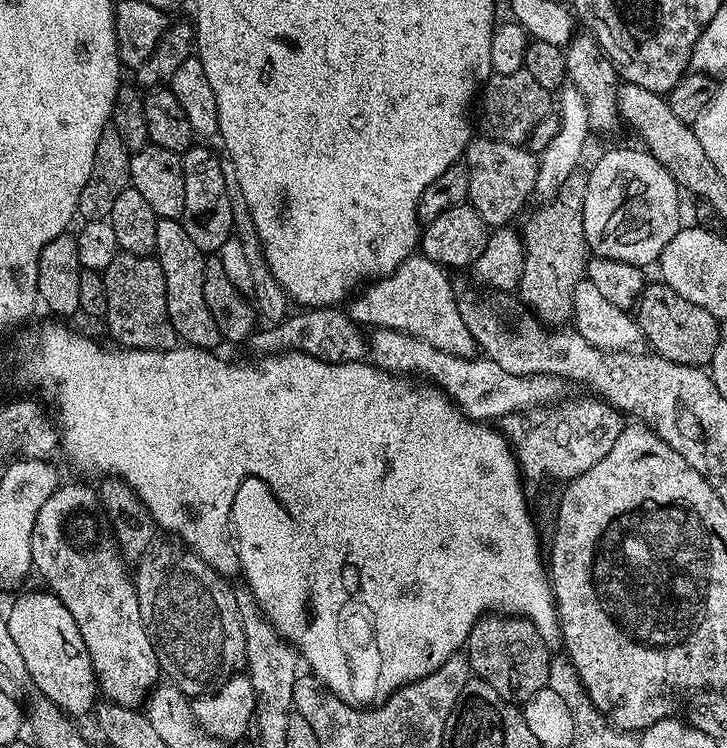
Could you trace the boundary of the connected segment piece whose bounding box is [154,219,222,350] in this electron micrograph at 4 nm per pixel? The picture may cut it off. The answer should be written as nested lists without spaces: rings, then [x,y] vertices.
[[[157,219],[158,238],[156,239],[155,258],[162,266],[162,274],[166,278],[166,310],[168,320],[174,326],[177,337],[185,345],[193,348],[215,349],[222,337],[218,326],[214,326],[214,318],[206,306],[206,298],[202,294],[202,274],[204,273],[205,253],[194,246],[190,234],[186,234],[180,220]]]

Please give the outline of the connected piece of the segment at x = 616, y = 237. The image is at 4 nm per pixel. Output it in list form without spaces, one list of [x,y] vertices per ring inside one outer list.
[[[643,147],[612,148],[605,156],[600,156],[587,173],[588,185],[584,195],[584,233],[589,249],[595,255],[605,256],[618,262],[630,262],[641,266],[655,265],[666,244],[674,238],[682,227],[680,221],[681,189],[676,179],[651,156]]]

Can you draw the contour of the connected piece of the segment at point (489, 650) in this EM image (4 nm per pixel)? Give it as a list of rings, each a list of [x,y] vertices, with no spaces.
[[[485,614],[470,630],[466,655],[471,675],[502,694],[504,700],[522,706],[538,690],[549,687],[552,676],[550,646],[538,634],[538,626],[524,616]]]

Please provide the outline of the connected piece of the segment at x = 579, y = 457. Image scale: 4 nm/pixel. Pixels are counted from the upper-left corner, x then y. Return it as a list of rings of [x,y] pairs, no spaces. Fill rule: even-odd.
[[[564,398],[551,406],[537,406],[526,412],[511,412],[509,416],[503,417],[502,431],[516,453],[525,481],[567,482],[578,478],[590,470],[590,466],[606,458],[610,446],[614,446],[618,434],[626,427],[626,420],[607,400],[592,399],[596,400]]]

